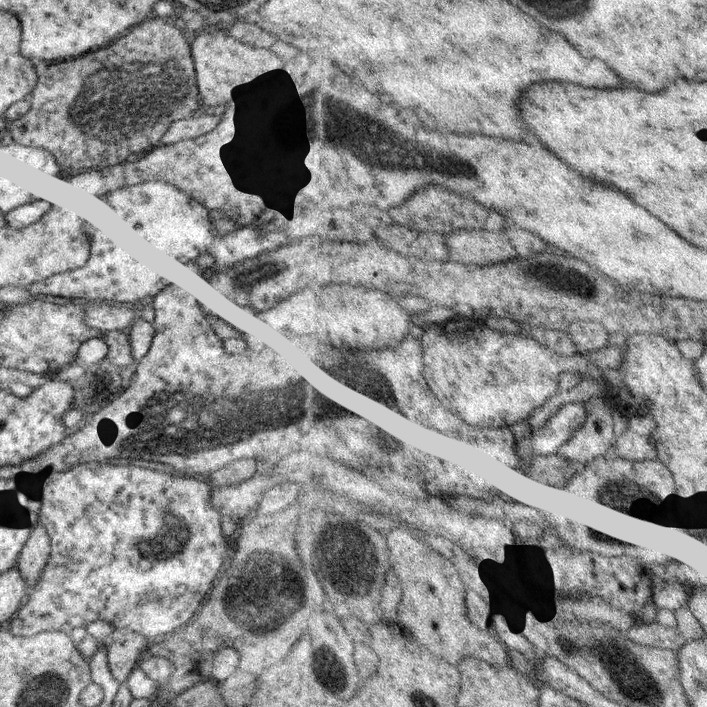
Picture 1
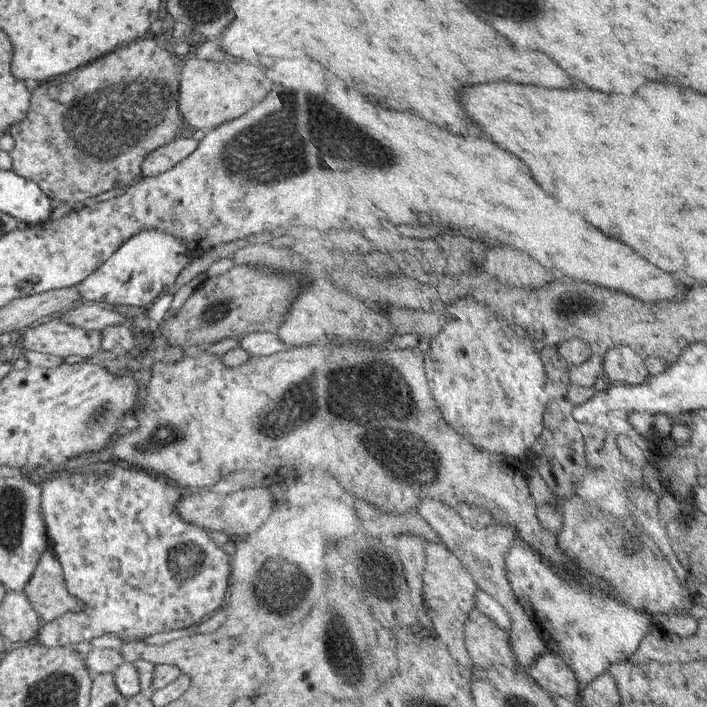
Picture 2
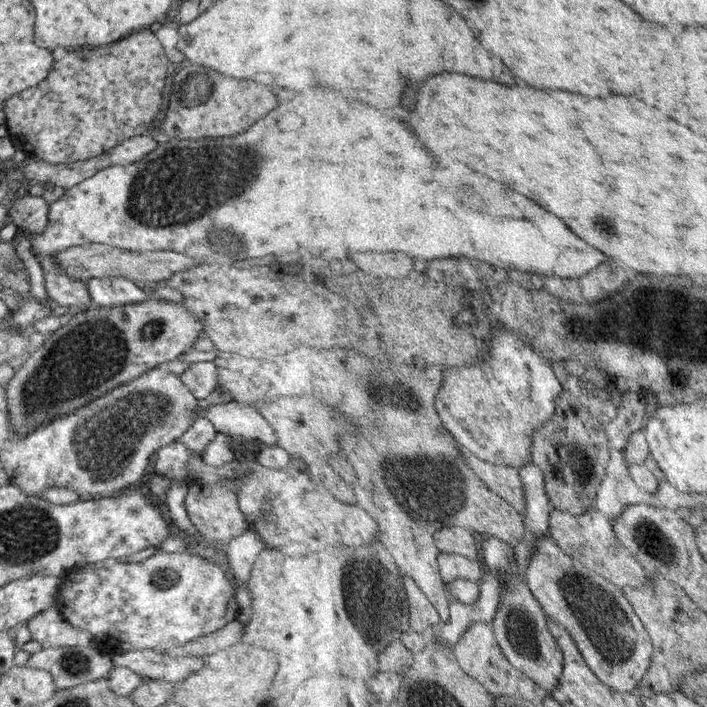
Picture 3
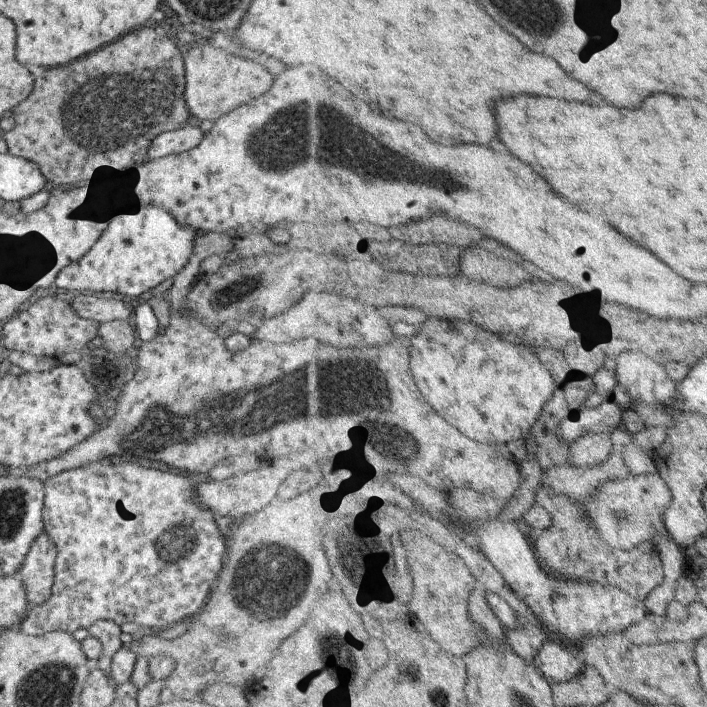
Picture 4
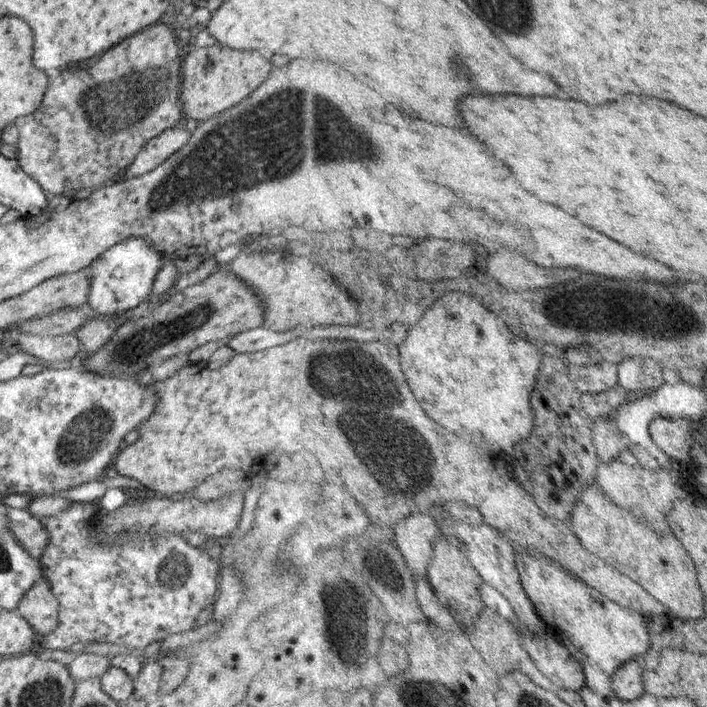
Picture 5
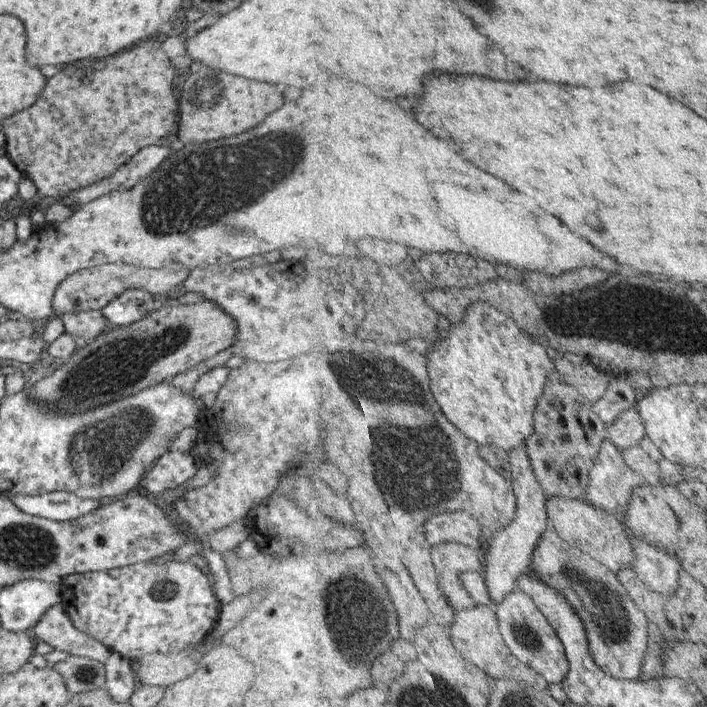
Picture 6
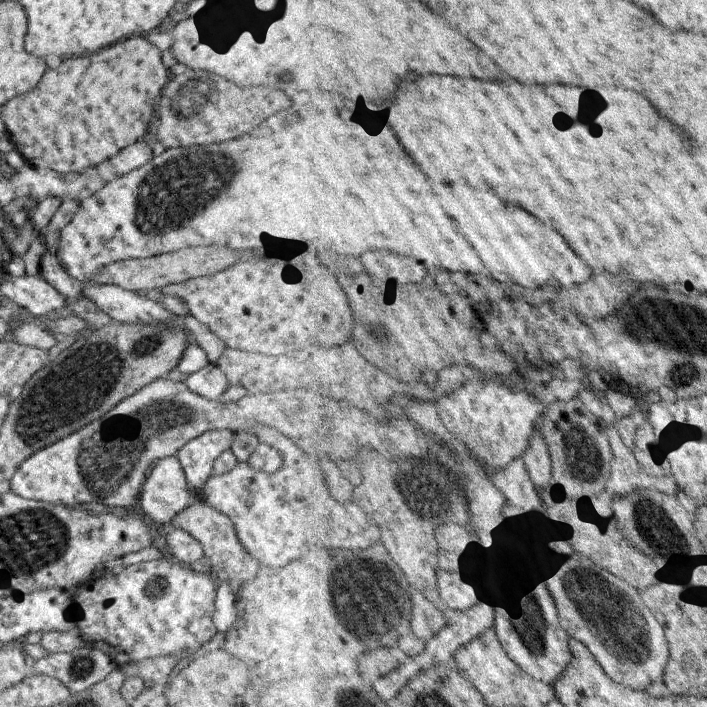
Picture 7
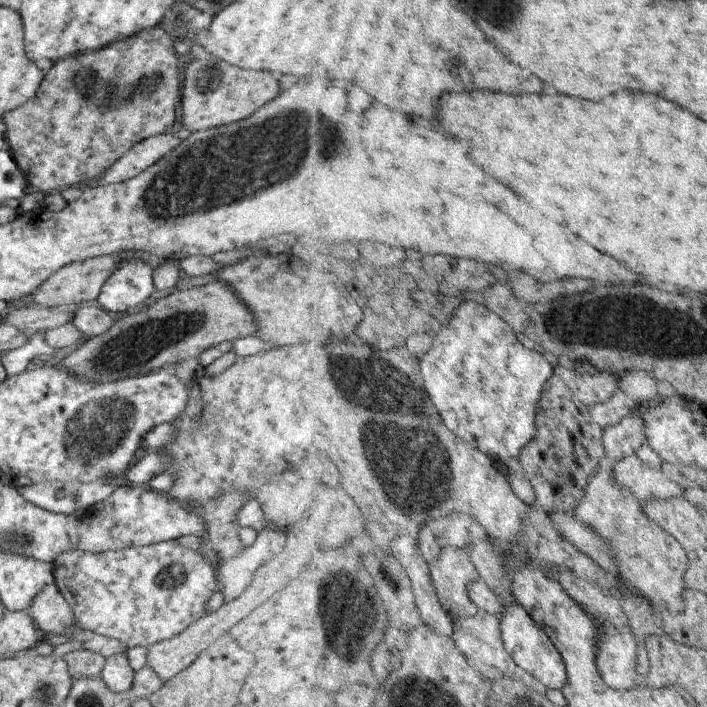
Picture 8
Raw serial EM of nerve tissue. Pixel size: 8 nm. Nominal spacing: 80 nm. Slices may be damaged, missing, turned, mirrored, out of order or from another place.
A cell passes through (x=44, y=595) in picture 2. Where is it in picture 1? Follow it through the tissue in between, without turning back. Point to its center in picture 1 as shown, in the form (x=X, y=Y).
(x=31, y=564)

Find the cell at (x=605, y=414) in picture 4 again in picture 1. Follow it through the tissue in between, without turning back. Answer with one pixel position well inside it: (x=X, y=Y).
(x=567, y=421)

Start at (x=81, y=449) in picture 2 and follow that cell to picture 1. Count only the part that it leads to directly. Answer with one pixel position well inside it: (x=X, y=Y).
(x=4, y=431)

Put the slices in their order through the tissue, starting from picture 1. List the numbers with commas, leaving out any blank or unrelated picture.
1, 4, 2, 5, 8, 6, 3, 7

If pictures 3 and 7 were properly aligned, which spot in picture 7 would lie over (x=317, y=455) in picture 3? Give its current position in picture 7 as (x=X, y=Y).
(x=316, y=457)

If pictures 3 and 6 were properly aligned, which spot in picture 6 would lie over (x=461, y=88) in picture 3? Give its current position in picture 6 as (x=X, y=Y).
(x=456, y=81)

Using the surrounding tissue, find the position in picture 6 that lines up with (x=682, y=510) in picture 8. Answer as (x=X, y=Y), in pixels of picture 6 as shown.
(x=680, y=501)

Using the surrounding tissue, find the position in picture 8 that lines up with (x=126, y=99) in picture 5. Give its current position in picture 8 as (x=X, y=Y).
(x=120, y=98)

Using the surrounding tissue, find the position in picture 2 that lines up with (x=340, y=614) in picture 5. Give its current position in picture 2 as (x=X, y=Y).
(x=340, y=622)

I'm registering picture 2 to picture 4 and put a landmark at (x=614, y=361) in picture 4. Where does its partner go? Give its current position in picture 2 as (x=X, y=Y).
(x=600, y=351)

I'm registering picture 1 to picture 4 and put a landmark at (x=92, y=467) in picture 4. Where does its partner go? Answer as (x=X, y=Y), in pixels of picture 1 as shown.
(x=86, y=477)

